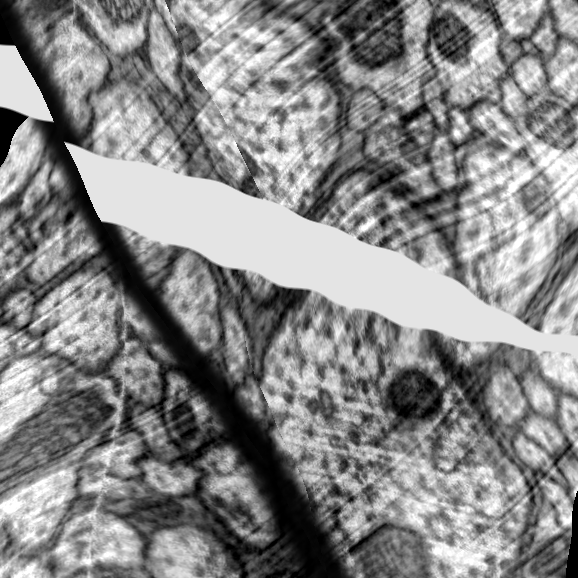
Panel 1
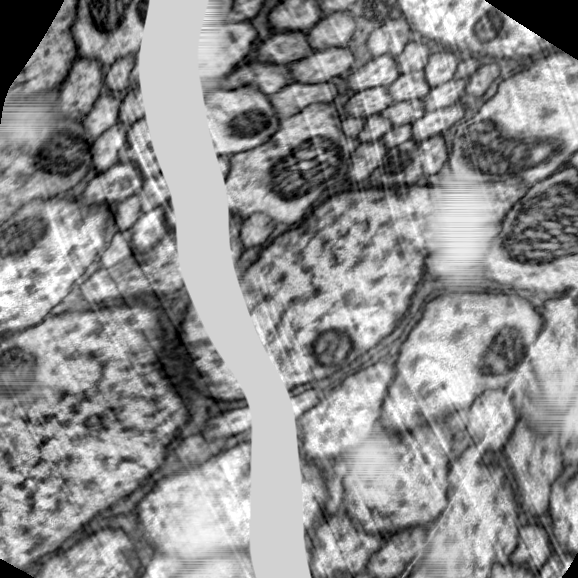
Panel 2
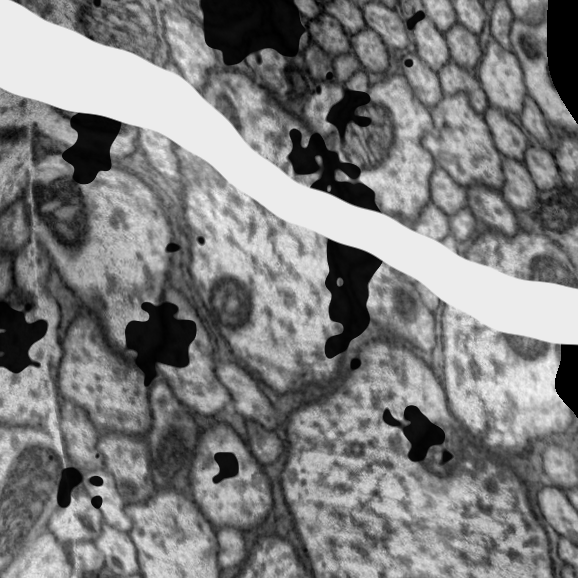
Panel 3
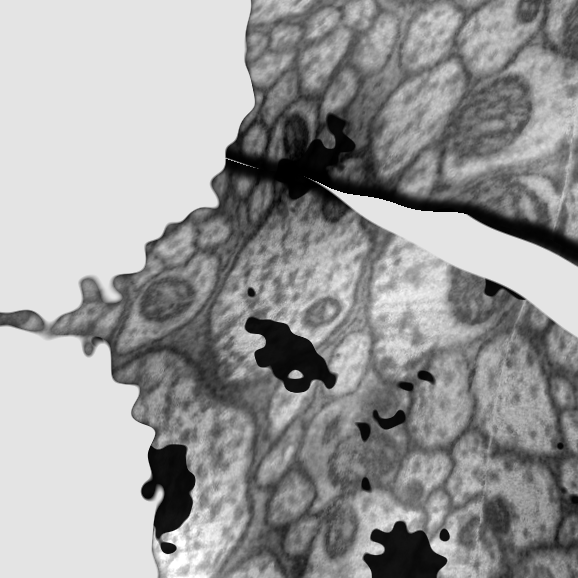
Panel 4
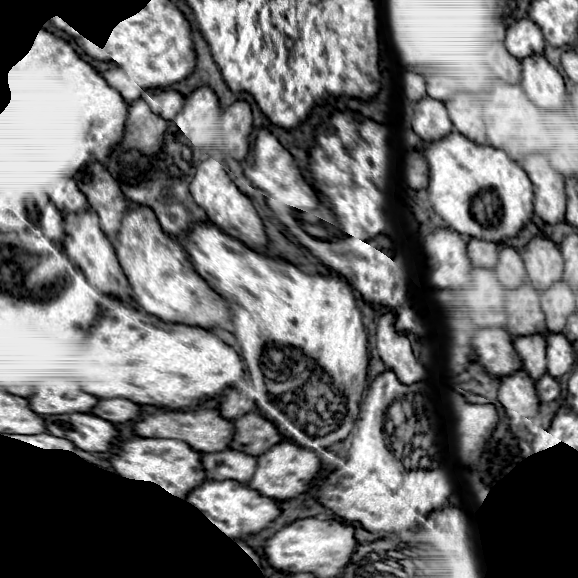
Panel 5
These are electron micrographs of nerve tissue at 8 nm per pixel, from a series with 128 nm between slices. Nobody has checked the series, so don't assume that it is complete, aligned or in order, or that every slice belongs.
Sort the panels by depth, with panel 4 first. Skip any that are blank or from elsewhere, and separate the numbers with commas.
4, 5, 3, 2, 1

